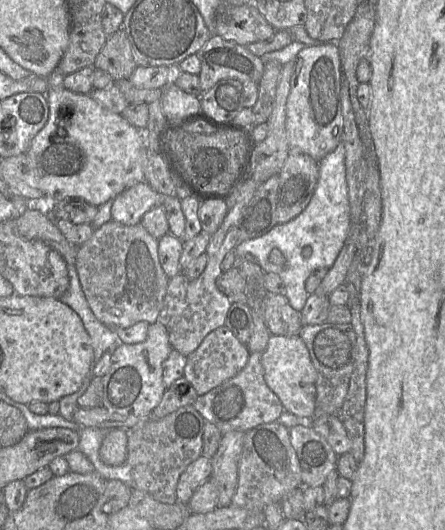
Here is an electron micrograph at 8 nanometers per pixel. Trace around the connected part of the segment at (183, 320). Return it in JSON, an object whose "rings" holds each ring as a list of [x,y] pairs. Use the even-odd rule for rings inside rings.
{"rings":[[[248,178],[238,187],[238,201],[232,208],[228,209],[222,225],[211,236],[206,249],[208,261],[203,273],[195,280],[187,278],[183,273],[179,273],[169,279],[158,321],[165,326],[172,348],[184,356],[188,356],[194,352],[209,333],[225,325],[232,301],[219,291],[216,280],[223,272],[222,261],[224,257],[230,251],[234,250],[238,244],[238,224],[244,210],[249,205],[260,185],[261,183]]]}

